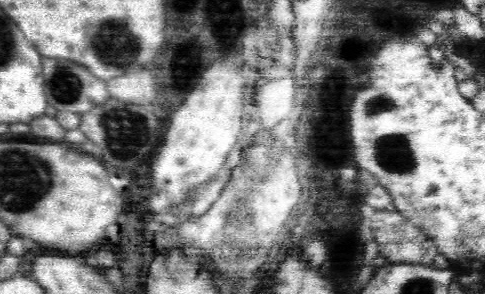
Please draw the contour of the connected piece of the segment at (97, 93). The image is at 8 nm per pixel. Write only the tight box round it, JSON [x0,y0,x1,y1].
[42,59,111,114]

